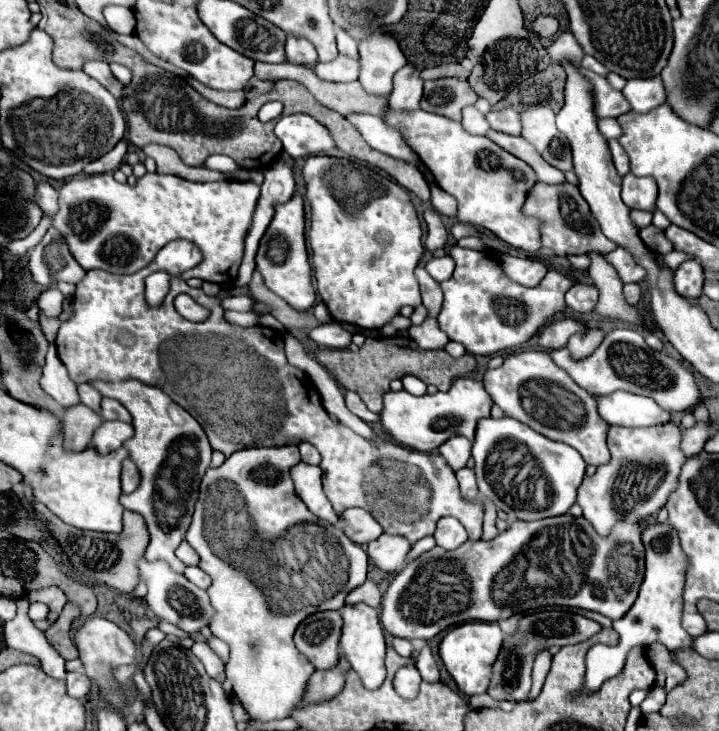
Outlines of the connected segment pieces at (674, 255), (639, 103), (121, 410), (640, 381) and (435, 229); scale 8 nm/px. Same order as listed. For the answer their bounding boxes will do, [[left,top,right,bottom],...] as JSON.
[[661,250,691,270],[623,76,665,112],[101,398,131,422],[551,328,699,412],[423,206,449,252]]

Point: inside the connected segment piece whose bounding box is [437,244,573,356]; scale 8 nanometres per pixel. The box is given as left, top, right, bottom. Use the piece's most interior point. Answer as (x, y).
(487, 313)

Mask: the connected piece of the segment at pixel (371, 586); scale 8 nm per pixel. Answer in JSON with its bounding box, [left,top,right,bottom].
[346,580,381,608]

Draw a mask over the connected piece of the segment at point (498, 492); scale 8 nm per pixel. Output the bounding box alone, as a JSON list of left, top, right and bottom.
[473,416,587,520]

